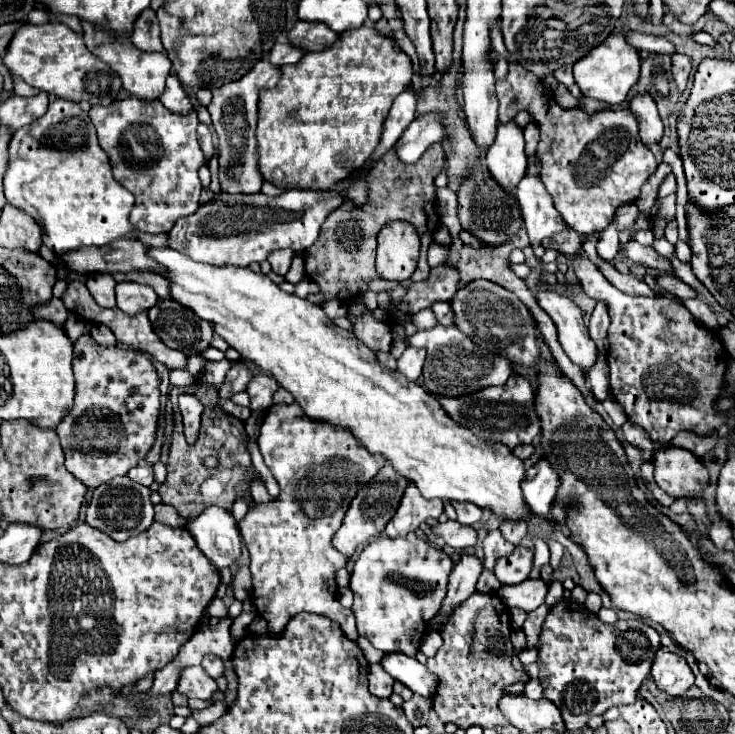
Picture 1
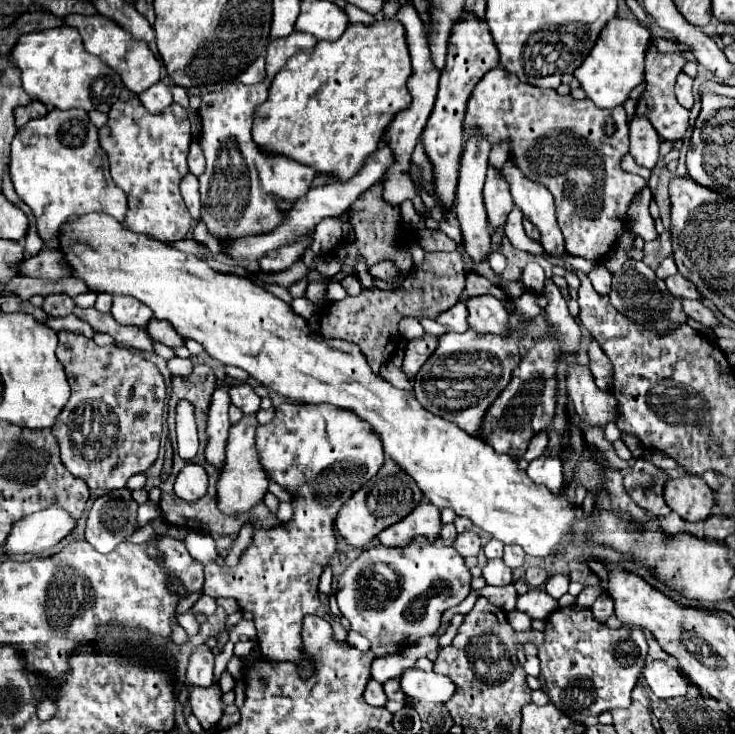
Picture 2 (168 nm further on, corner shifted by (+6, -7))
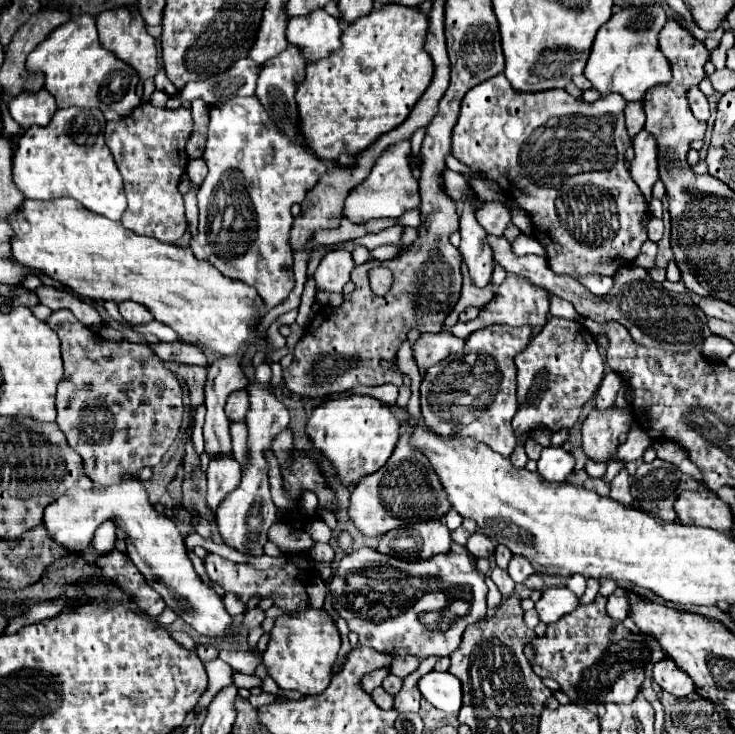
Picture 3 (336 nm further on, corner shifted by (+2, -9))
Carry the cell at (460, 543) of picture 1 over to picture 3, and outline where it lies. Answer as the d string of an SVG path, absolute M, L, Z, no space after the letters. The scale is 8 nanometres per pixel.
M475 533L471 535L471 539L467 541L467 549L473 557L491 557L495 551L495 545L491 543L491 539L487 539L487 535Z

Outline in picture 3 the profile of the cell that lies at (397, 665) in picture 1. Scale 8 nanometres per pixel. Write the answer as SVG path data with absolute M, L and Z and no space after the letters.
M431 671L419 681L421 695L437 709L445 713L459 713L461 709L461 685L451 673Z

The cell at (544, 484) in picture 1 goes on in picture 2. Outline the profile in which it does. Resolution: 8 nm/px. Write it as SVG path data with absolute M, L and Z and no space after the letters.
M539 457L527 467L531 481L545 485L551 493L561 493L563 487L563 463L559 457Z

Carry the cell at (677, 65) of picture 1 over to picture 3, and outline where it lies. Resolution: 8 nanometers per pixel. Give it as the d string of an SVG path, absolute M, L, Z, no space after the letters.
M695 87L689 91L689 103L691 103L691 111L695 117L699 117L701 121L707 121L709 119L709 103L707 103L707 97Z

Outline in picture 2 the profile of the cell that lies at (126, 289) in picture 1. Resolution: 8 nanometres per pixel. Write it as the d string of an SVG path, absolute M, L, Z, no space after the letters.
M127 295L113 297L111 315L115 321L119 321L123 325L139 325L139 327L145 327L147 321L153 317L153 313L151 313L151 309L147 309L147 305L143 305L135 297L127 297Z

